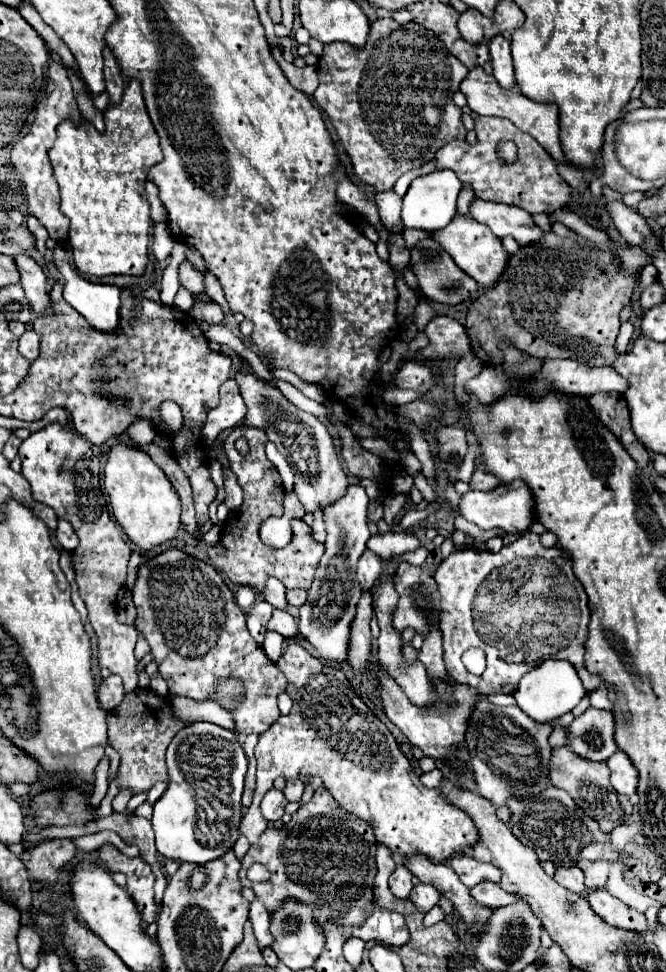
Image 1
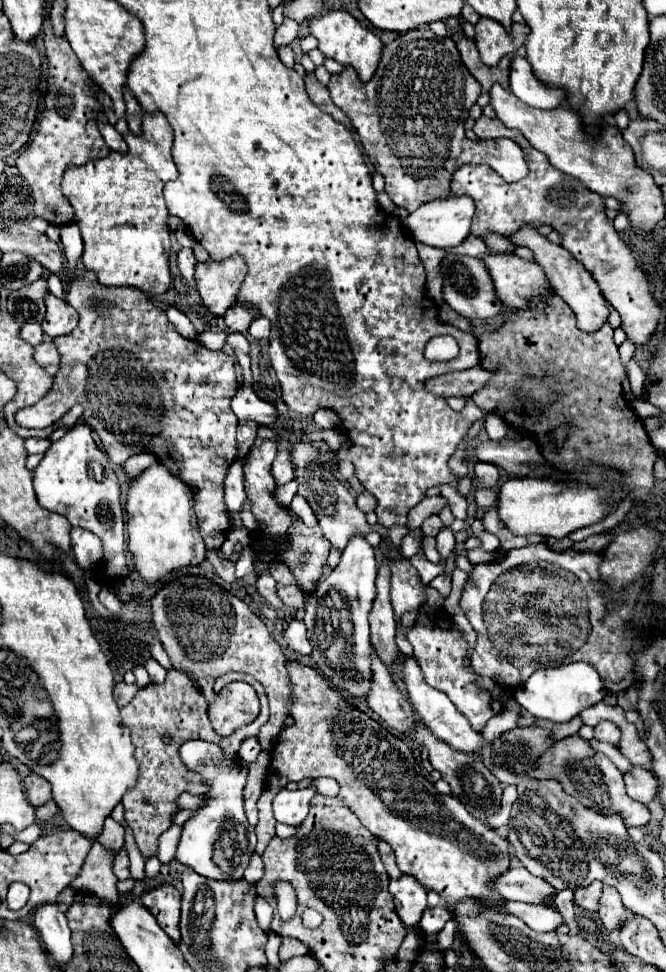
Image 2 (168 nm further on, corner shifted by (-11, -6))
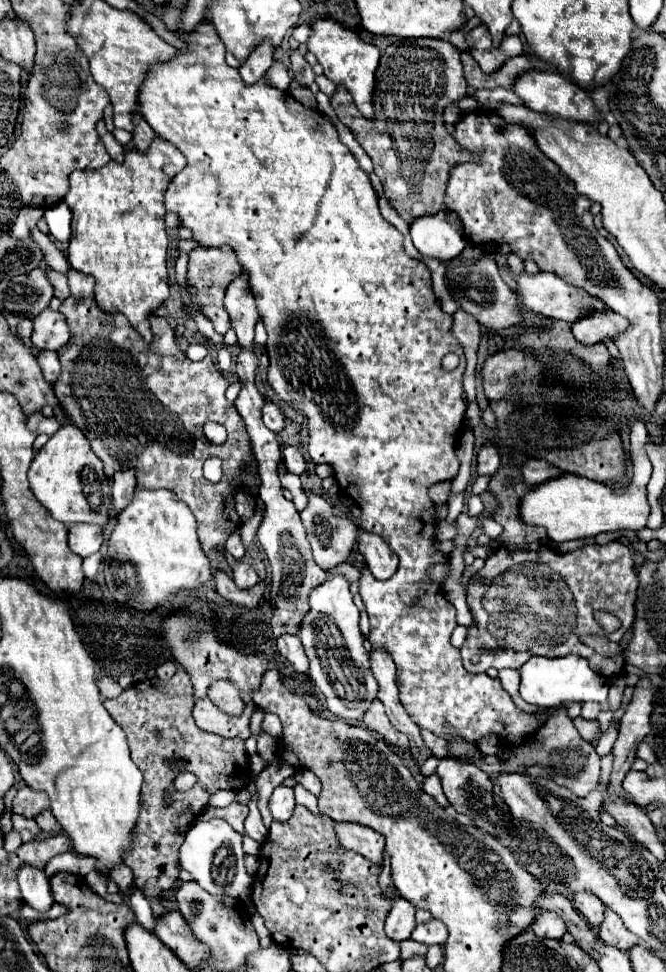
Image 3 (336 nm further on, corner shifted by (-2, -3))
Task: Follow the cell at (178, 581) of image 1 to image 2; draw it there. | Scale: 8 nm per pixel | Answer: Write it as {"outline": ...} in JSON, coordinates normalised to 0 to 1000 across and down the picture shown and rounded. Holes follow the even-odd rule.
{"outline":[[[270,593],[246,601],[225,621],[231,648],[252,671],[261,689],[282,693],[303,714],[315,712],[324,698],[339,691],[369,691],[387,698],[405,720],[405,741],[390,749],[387,763],[393,772],[408,772],[426,749],[426,741],[432,739],[438,702],[423,667],[405,654],[393,636],[345,607],[336,607],[306,593]]]}

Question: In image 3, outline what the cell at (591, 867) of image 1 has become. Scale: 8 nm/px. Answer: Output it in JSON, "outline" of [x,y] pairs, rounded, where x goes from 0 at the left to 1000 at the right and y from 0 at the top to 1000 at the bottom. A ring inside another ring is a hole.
{"outline":[[[917,935],[908,937],[908,948],[899,956],[899,964],[905,966],[905,970],[914,970],[917,974],[926,974],[926,976],[941,976],[941,974],[959,972],[956,962],[944,960],[938,956],[938,952],[932,950],[932,945],[926,945],[926,941]]]}

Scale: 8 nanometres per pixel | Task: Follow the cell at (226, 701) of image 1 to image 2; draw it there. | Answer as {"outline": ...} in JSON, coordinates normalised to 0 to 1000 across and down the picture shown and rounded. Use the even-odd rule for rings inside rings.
{"outline":[[[252,689],[252,695],[243,704],[225,704],[219,708],[210,708],[204,718],[195,722],[195,726],[186,726],[180,730],[183,743],[186,747],[195,749],[198,753],[198,765],[201,765],[201,780],[207,782],[210,794],[207,794],[207,805],[186,817],[186,842],[189,848],[198,852],[201,862],[204,862],[204,870],[210,872],[213,881],[222,883],[228,879],[234,879],[234,864],[237,860],[258,848],[258,840],[267,835],[261,825],[273,815],[288,815],[288,817],[306,817],[309,809],[303,807],[303,800],[297,800],[294,794],[279,792],[279,788],[273,786],[270,778],[267,778],[267,770],[288,759],[303,759],[321,765],[330,765],[330,770],[342,776],[342,778],[354,778],[360,763],[366,759],[384,757],[390,747],[402,741],[402,718],[396,708],[378,698],[378,695],[359,691],[344,691],[330,695],[324,700],[321,710],[330,712],[336,706],[350,701],[363,701],[375,704],[387,718],[390,718],[390,734],[381,743],[375,743],[372,747],[357,749],[351,755],[345,757],[330,757],[327,753],[321,753],[318,743],[312,739],[312,722],[306,720],[303,714],[297,714],[297,710],[291,708],[291,704],[282,700],[279,693],[267,691],[267,689]],[[246,755],[255,757],[255,765],[246,763]]]}

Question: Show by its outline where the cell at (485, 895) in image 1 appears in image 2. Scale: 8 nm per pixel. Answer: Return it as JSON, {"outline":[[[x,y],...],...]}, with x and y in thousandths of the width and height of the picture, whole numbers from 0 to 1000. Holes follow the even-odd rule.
{"outline":[[[757,926],[757,936],[778,942],[784,949],[790,949],[799,957],[808,959],[829,959],[844,951],[844,942],[817,930],[790,930],[790,928],[769,928]]]}

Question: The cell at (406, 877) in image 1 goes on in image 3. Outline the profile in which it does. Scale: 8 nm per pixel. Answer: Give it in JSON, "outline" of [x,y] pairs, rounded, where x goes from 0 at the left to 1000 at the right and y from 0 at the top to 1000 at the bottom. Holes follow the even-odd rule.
{"outline":[[[578,874],[575,882],[575,898],[572,898],[569,910],[578,915],[578,919],[590,927],[590,935],[587,935],[581,948],[578,948],[578,962],[584,962],[584,966],[602,970],[602,968],[617,964],[617,958],[623,954],[623,933],[614,927],[608,927],[605,923],[599,923],[599,919],[590,915],[586,882]]]}

